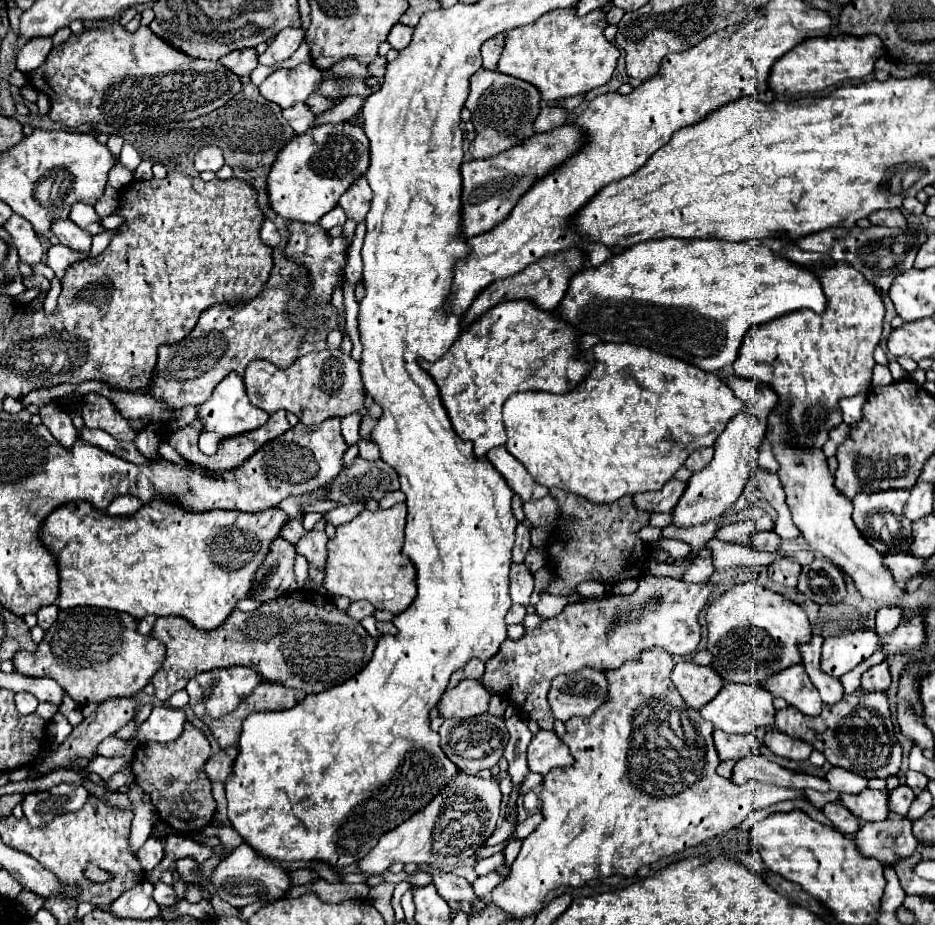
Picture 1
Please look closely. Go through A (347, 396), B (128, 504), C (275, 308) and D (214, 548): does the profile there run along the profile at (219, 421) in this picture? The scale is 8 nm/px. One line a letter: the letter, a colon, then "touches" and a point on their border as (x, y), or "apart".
A: touches (249, 398)
B: apart
C: touches (218, 383)
D: apart

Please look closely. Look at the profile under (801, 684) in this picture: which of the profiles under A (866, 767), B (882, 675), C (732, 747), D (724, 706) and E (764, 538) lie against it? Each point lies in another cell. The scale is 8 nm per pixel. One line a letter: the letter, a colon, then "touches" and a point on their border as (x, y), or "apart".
A: touches (806, 713)
B: apart
C: apart
D: touches (768, 691)
E: apart

